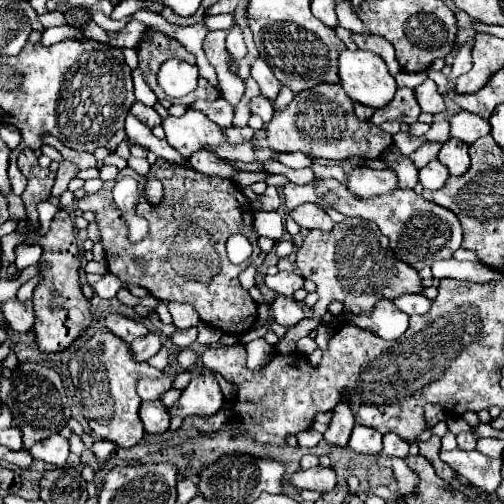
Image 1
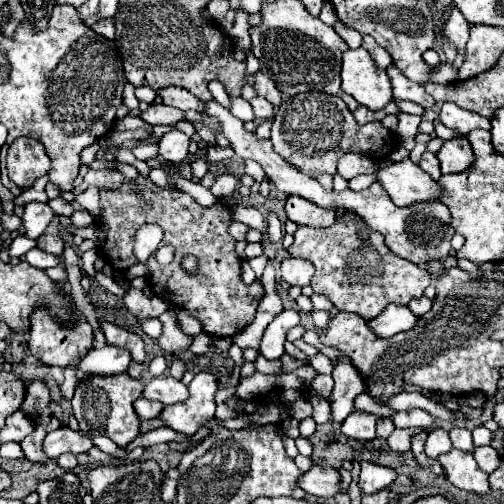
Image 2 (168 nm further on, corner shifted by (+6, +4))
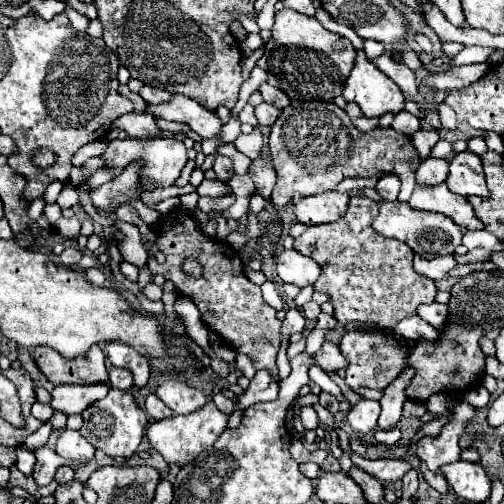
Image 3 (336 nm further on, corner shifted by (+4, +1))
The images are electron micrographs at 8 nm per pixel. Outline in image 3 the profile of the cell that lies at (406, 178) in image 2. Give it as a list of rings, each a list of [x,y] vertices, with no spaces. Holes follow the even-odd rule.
[[[440,183],[438,187],[416,187],[410,197],[410,207],[422,209],[422,211],[434,211],[450,217],[456,225],[478,231],[484,229],[482,221],[474,215],[474,209],[468,199],[462,199],[460,195],[454,195],[446,183]]]

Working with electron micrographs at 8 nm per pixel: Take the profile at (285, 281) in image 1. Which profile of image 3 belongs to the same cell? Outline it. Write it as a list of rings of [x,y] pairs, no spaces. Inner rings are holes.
[[[296,249],[282,251],[276,257],[276,271],[284,283],[292,283],[296,287],[314,285],[322,275],[320,265],[312,257],[306,257]]]

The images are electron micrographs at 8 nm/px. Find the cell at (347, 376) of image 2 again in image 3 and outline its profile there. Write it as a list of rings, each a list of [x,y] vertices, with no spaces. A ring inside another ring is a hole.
[[[358,329],[358,331],[346,331],[340,349],[350,361],[346,369],[346,385],[350,389],[370,387],[370,389],[384,389],[388,387],[398,373],[402,373],[408,365],[408,347],[400,343],[398,339],[386,335],[384,331],[372,331],[372,329]]]

